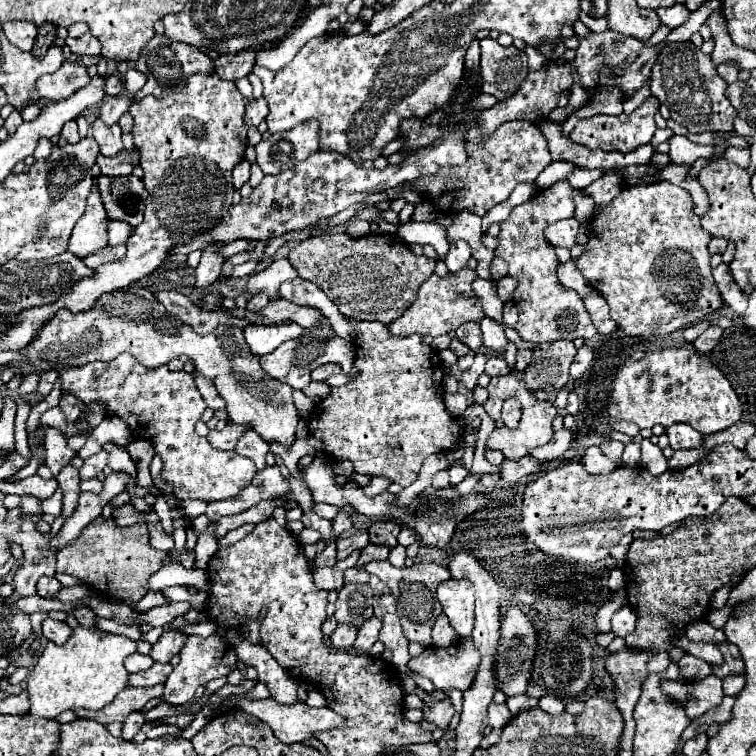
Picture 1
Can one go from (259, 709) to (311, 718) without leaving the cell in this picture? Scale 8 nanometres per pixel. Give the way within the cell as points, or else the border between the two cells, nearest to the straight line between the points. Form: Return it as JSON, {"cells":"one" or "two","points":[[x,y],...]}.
{"cells":"one","points":[[285,713]]}

